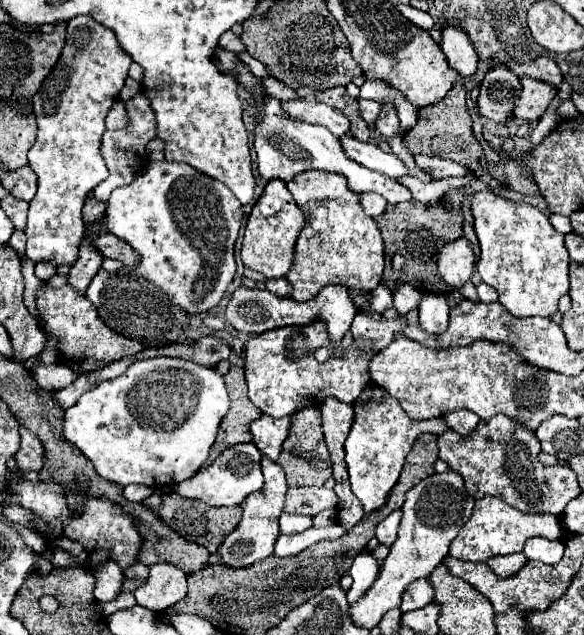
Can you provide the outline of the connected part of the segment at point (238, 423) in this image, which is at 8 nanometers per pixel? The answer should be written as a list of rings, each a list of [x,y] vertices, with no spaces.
[[[230,368],[230,372],[224,376],[226,388],[230,394],[230,410],[220,422],[220,430],[216,436],[216,442],[210,450],[208,464],[212,464],[228,446],[250,442],[250,422],[262,416],[262,412],[250,402],[246,394],[246,380],[242,368]]]

